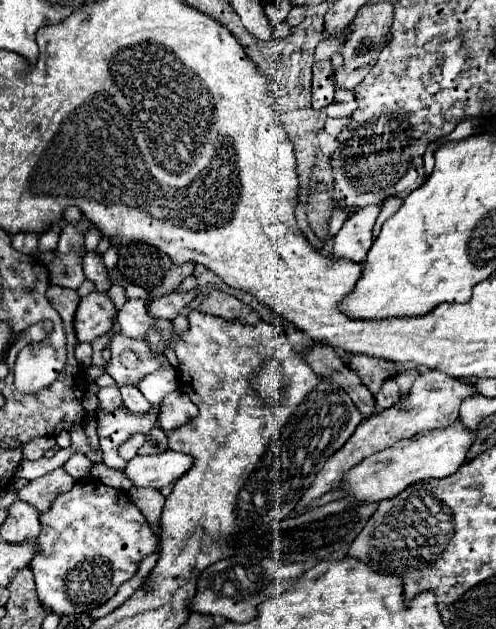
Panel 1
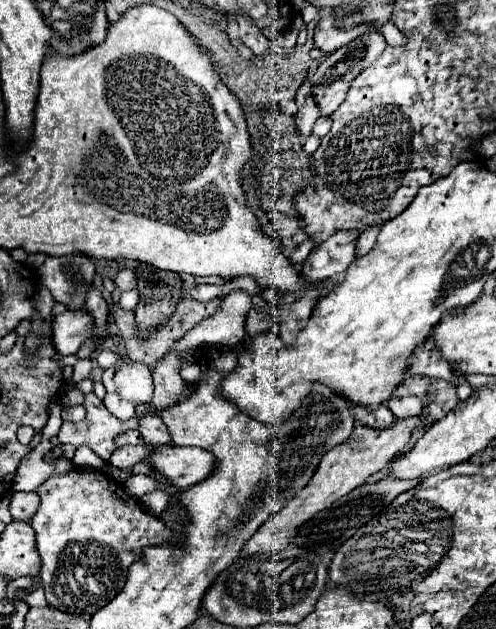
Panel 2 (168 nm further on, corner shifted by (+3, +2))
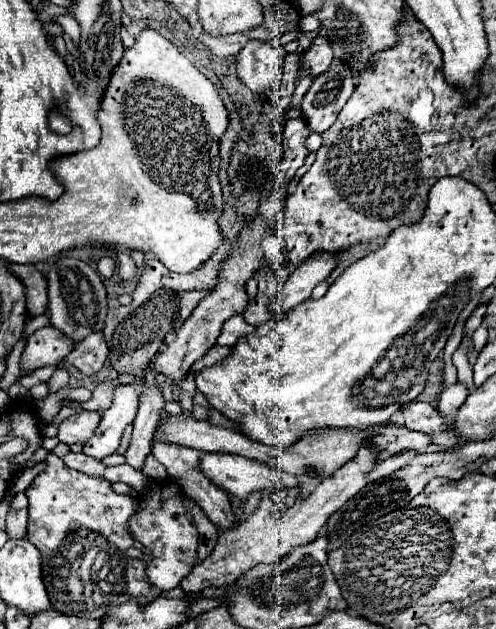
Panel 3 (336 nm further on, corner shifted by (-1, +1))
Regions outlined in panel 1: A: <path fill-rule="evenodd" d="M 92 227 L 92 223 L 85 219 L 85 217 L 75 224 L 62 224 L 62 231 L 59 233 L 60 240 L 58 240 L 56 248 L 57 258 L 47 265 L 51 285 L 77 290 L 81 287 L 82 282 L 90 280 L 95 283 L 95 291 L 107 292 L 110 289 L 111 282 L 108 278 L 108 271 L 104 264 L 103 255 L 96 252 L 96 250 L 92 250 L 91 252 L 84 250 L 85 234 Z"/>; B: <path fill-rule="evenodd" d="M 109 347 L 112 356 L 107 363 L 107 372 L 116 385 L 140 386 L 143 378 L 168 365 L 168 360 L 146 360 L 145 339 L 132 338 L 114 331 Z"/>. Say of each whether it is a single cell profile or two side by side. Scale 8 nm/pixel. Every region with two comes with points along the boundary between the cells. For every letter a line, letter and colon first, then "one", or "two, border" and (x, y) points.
A: two, border (86, 252), (81, 257), (81, 265), (83, 274), (87, 279)
B: one

